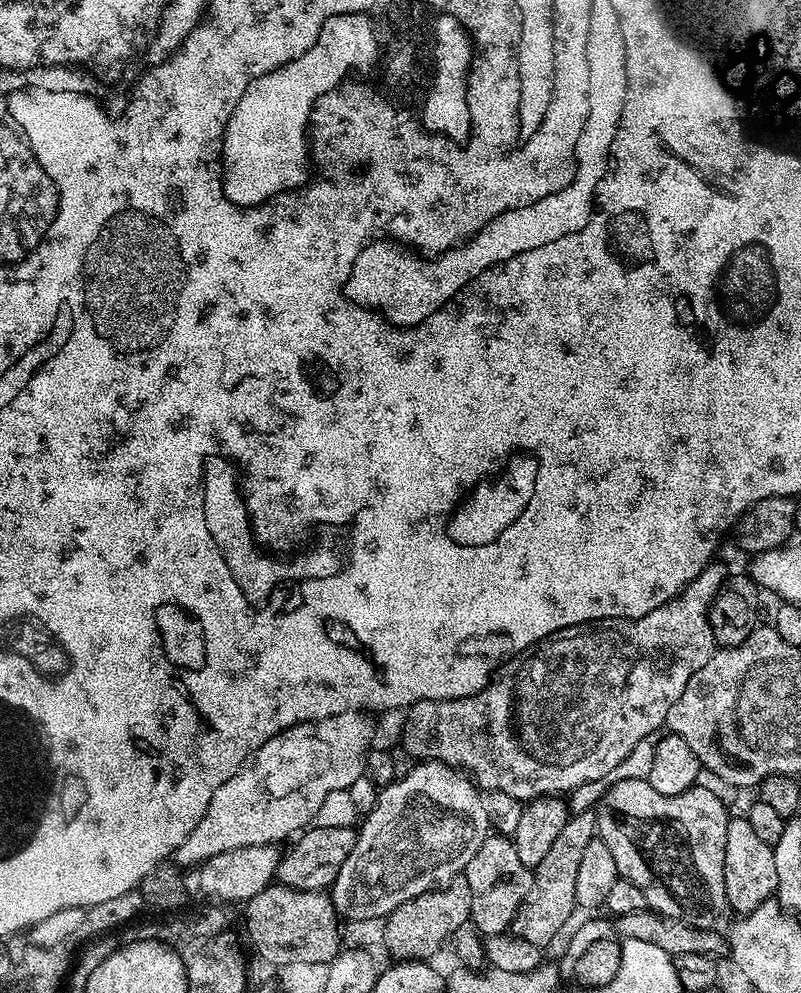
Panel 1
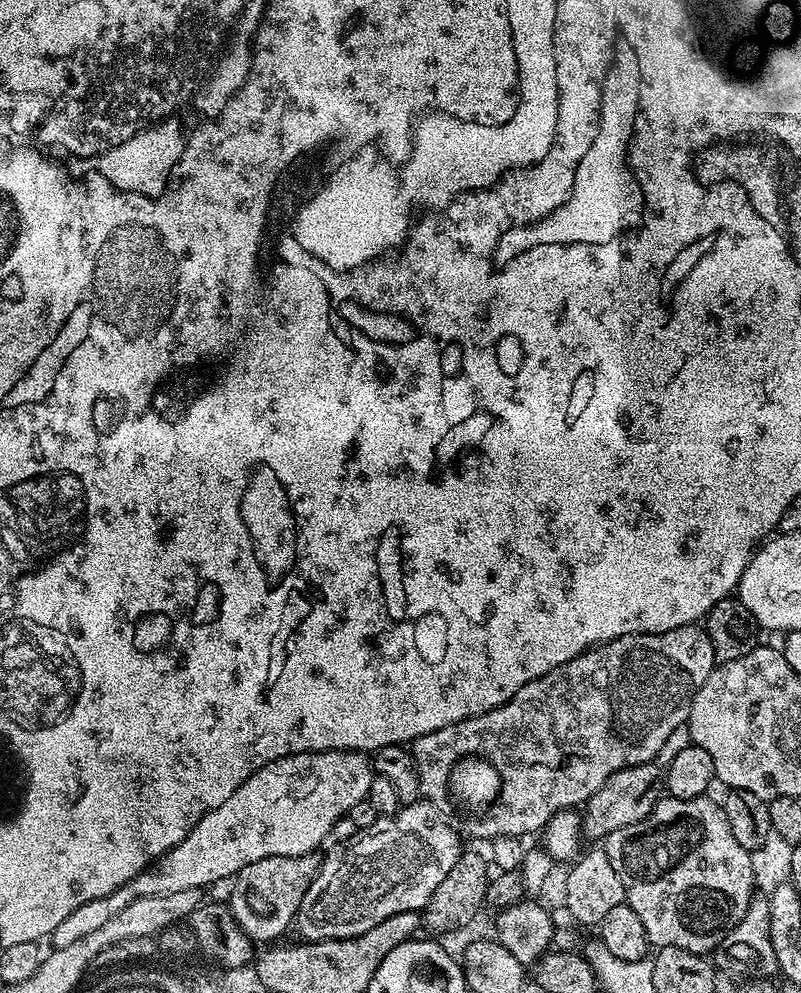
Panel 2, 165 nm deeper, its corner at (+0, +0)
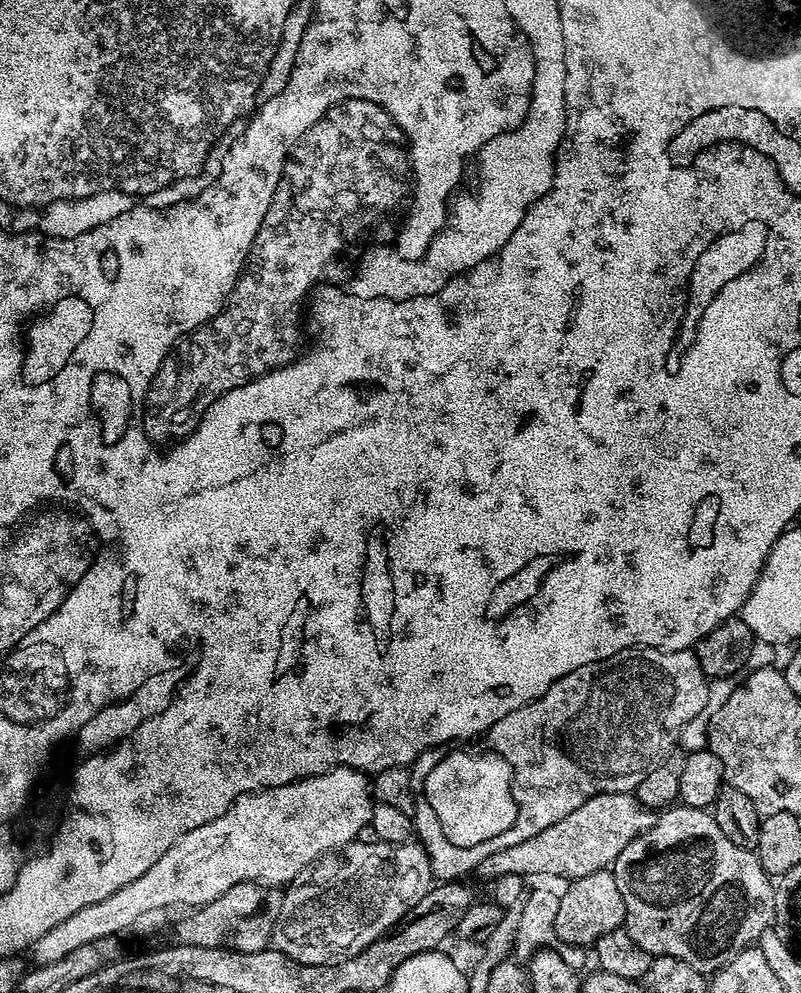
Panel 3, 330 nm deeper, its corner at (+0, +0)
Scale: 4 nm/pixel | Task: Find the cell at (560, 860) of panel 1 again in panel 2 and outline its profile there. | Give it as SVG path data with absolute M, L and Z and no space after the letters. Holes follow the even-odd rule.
M649 762L636 764L632 768L623 768L610 778L583 805L582 832L592 842L600 842L614 830L622 830L622 826L630 826L634 822L642 822L654 810L654 806L662 798L662 768L659 763Z

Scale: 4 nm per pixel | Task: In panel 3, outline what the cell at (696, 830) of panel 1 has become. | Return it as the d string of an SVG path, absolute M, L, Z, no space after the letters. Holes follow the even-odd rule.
M672 806L661 811L657 815L656 824L650 826L650 830L646 830L638 838L634 838L634 842L630 842L630 846L626 846L626 850L622 850L622 854L618 854L610 871L612 877L618 882L618 891L622 893L622 902L626 906L623 927L630 934L630 938L634 938L634 942L638 942L638 946L642 946L642 950L646 950L652 956L682 958L682 962L690 962L690 966L694 966L699 972L705 974L716 972L726 963L725 957L720 957L723 952L729 951L728 953L735 954L743 948L755 945L759 941L760 935L769 931L770 925L773 923L774 884L764 867L761 866L760 857L752 848L743 848L730 842L730 838L726 838L726 834L722 834L715 815L703 808Z

